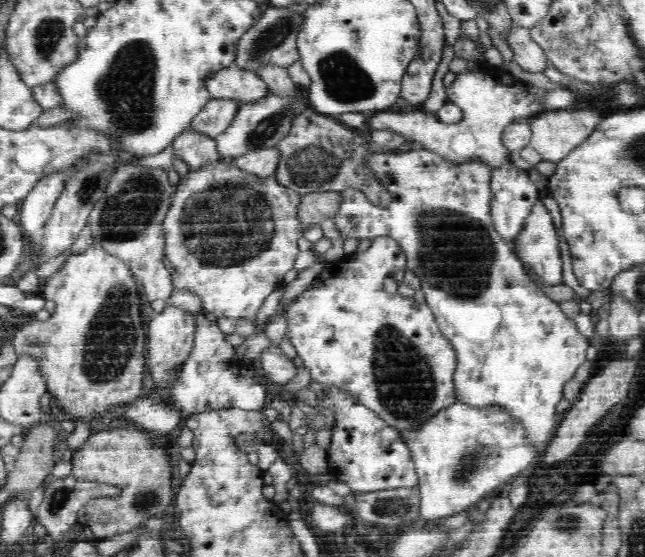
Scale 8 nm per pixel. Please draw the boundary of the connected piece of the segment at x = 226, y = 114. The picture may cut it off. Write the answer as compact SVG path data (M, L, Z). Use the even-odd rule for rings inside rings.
M210 97L189 126L217 137L230 126L240 106L240 97Z

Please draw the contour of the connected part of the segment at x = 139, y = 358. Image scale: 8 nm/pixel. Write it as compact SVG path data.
M94 240L90 242L82 252L76 252L76 254L71 254L60 266L58 272L52 272L50 276L46 276L43 279L43 288L40 295L44 297L44 300L54 302L56 305L56 310L54 314L51 315L50 320L44 323L31 322L26 324L26 326L21 325L20 329L14 334L14 339L12 340L12 345L14 351L16 352L16 357L20 354L34 354L40 359L40 372L46 375L48 379L48 392L51 392L56 396L56 401L59 406L64 408L64 412L68 412L71 416L79 416L84 420L90 417L90 414L94 416L100 416L107 412L110 412L112 404L122 404L122 402L134 402L138 397L140 397L140 389L142 378L146 372L146 358L143 355L144 348L146 348L146 332L144 332L144 322L142 322L142 288L138 284L138 279L135 272L128 266L127 262L124 262L120 257L114 256L107 252L102 245L102 242Z

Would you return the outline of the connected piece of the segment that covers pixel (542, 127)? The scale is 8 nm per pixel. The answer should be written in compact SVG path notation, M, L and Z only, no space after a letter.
M576 108L544 111L535 116L529 124L532 129L532 138L529 144L541 154L543 160L558 163L574 148L580 146L580 143L589 136L600 119L596 112L580 112L580 109Z

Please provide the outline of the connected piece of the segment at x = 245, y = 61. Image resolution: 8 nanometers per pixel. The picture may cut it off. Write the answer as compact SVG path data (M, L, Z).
M269 4L268 8L260 14L260 20L241 36L235 58L236 65L254 70L260 63L272 61L288 68L300 58L297 40L304 20L306 20L305 12L296 10L296 5Z

